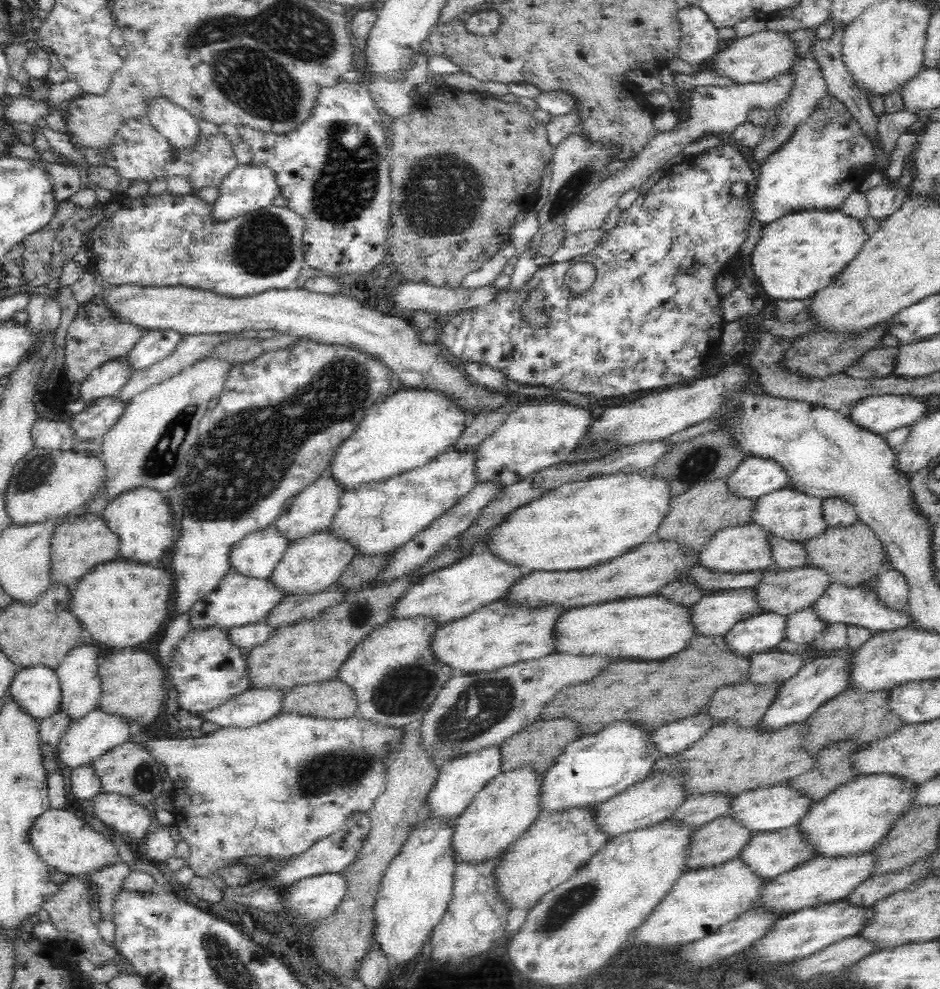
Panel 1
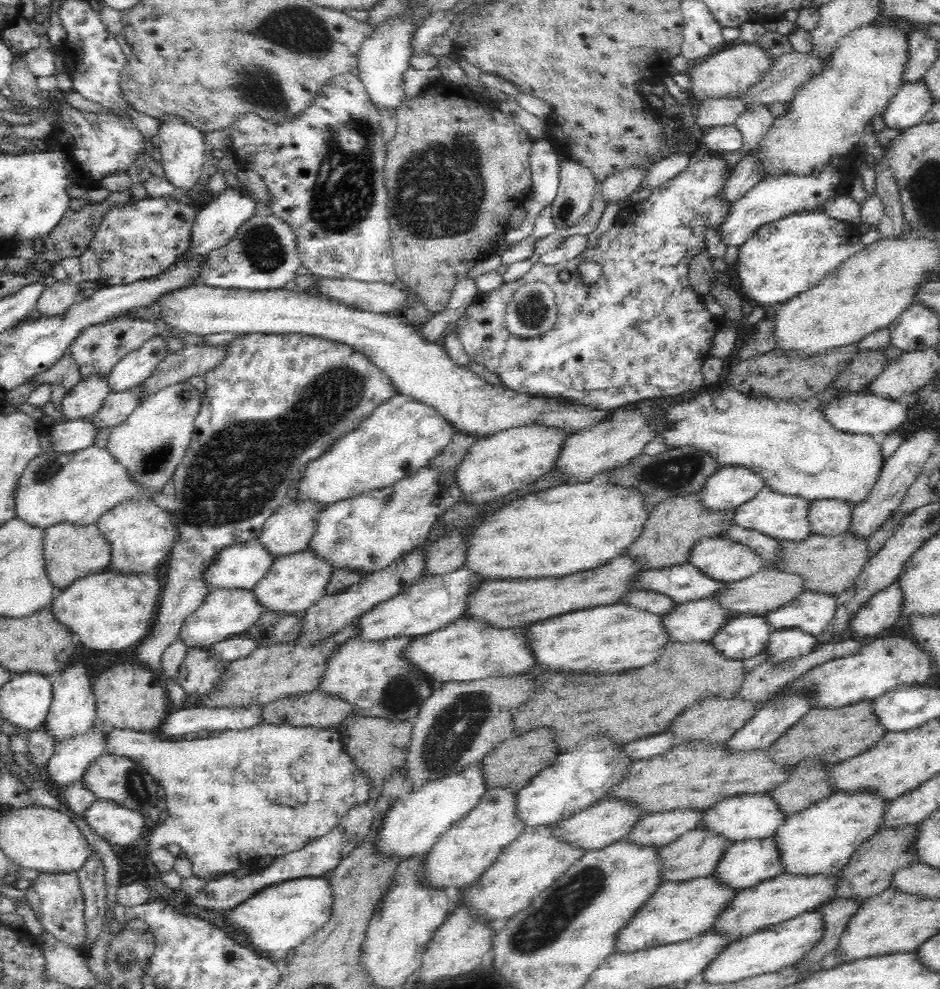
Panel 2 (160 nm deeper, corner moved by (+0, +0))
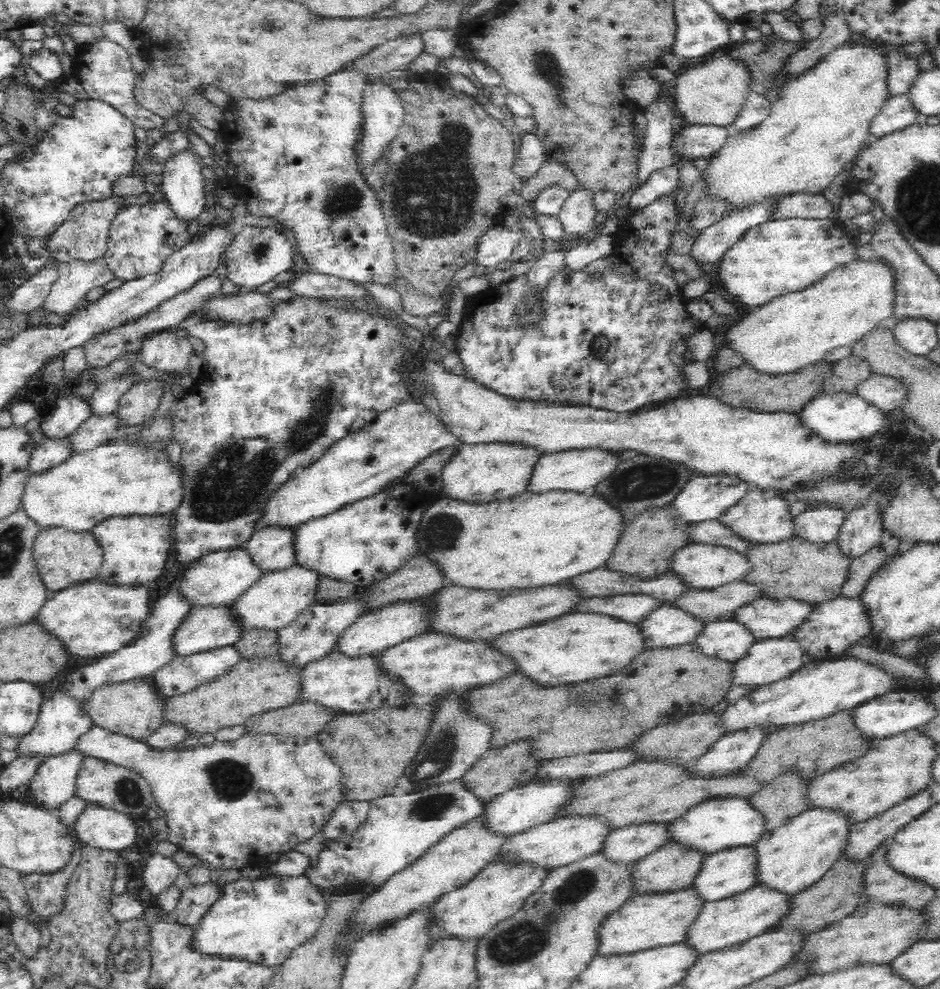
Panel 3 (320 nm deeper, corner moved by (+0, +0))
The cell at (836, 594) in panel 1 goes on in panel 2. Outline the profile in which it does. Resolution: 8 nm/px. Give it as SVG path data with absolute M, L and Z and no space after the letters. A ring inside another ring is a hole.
M805 591L776 611L766 616L773 630L796 627L823 637L836 614L836 595Z

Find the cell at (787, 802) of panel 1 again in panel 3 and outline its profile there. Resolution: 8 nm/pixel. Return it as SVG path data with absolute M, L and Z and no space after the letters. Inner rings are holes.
M719 795L693 806L684 816L670 821L670 831L673 832L673 838L670 840L696 847L710 855L737 846L752 846L765 836L768 830L764 813L756 809L748 799Z

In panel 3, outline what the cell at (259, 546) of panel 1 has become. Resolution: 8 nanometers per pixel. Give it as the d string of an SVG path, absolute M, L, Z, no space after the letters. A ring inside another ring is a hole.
M246 547L220 550L206 554L191 568L188 568L180 578L181 592L188 597L192 606L224 605L234 603L249 587L260 580L263 571L253 562Z

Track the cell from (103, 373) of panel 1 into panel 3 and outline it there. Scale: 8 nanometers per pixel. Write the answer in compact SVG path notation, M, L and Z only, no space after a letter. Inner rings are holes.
M68 394L56 400L53 409L42 419L40 428L45 437L68 437L92 416L89 398L80 394Z

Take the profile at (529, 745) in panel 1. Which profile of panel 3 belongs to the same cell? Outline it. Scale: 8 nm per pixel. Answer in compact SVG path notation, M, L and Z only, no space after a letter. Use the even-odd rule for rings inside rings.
M515 740L503 747L491 748L472 764L472 768L464 774L468 789L476 793L480 801L490 803L496 796L532 781L539 774L542 761L532 754L532 744L528 740Z

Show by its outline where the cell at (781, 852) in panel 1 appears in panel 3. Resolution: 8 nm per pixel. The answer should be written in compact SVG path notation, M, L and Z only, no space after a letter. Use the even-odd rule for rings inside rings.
M754 845L737 846L707 855L702 868L700 868L700 874L691 886L700 891L700 895L706 899L706 902L724 900L724 898L744 892L757 885L759 872L759 855L756 854L756 847Z

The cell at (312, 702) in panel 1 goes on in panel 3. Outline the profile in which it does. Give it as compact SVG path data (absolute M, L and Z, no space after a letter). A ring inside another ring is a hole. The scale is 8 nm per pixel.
M299 701L297 703L253 714L246 722L247 732L313 737L336 716L327 706Z

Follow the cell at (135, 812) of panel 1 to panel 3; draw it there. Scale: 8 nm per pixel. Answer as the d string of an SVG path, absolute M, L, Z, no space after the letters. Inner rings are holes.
M89 804L74 824L78 842L104 850L130 852L135 848L136 822L129 814Z

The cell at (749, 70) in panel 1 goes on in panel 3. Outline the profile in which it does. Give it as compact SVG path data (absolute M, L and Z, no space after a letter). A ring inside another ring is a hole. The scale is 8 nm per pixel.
M724 54L688 68L675 81L674 106L688 125L718 125L730 128L746 105L753 82L752 70L742 57Z

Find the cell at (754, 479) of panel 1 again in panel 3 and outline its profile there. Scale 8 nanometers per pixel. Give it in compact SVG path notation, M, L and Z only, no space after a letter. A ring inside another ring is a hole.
M722 473L697 475L682 488L682 492L677 494L670 505L674 507L678 517L691 523L714 520L720 518L728 508L734 506L734 504L738 504L746 496L750 487L750 484L738 476L730 476Z

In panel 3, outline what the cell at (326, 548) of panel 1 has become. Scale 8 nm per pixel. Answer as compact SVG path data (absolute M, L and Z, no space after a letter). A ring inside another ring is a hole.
M295 563L284 570L263 572L260 580L234 602L237 614L243 622L244 631L280 630L292 623L299 612L316 602L321 575L312 568Z

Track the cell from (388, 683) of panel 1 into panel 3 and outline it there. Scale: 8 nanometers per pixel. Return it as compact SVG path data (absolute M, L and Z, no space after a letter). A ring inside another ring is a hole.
M334 648L328 654L305 664L301 700L327 706L339 714L360 714L419 701L400 677L384 670L380 653L352 657Z

